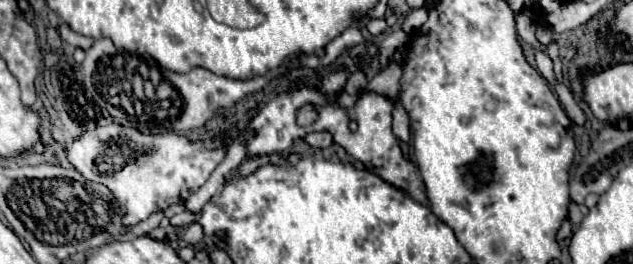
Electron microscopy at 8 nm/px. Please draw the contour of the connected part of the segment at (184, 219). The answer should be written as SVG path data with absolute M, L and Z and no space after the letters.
M183 211L183 213L175 215L175 217L171 217L171 225L173 227L189 227L193 221L199 221L199 217L201 217L201 211L197 211L197 213Z

